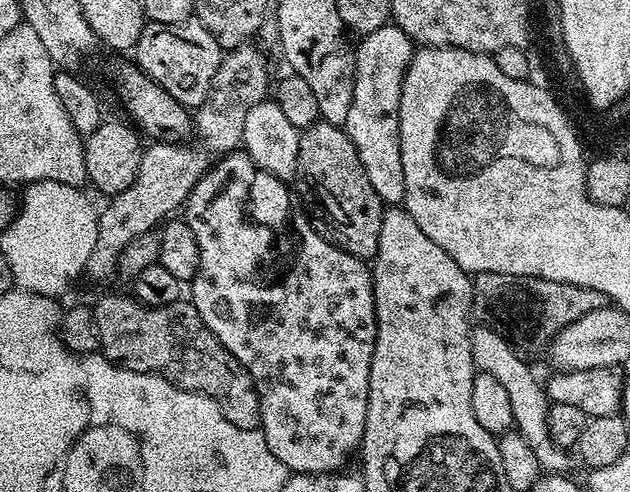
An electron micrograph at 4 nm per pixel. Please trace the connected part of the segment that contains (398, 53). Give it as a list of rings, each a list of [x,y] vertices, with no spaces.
[[[393,23],[377,27],[377,31],[364,33],[358,38],[355,50],[355,86],[353,103],[345,110],[345,128],[357,155],[373,183],[373,191],[388,206],[400,204],[405,195],[405,171],[399,142],[399,108],[401,87],[411,62],[413,42],[405,31]]]

